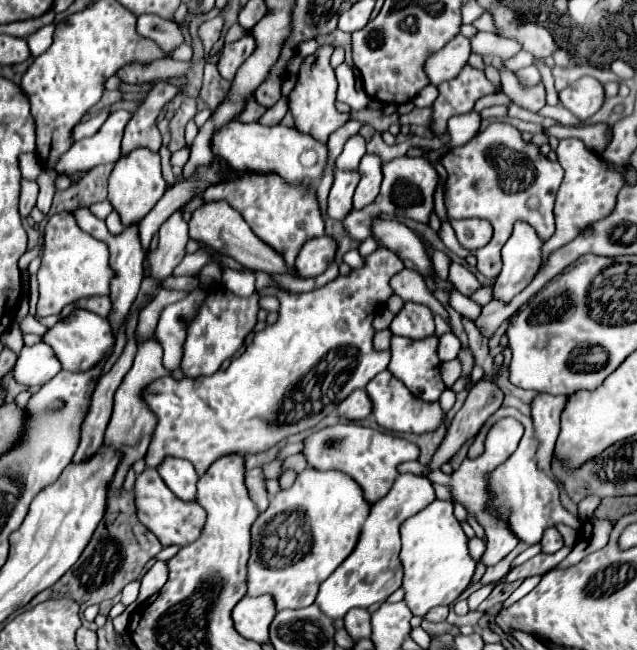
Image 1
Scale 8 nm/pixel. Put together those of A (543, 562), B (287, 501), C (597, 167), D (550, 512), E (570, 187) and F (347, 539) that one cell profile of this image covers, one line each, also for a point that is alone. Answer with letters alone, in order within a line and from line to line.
A
B F
C E
D

